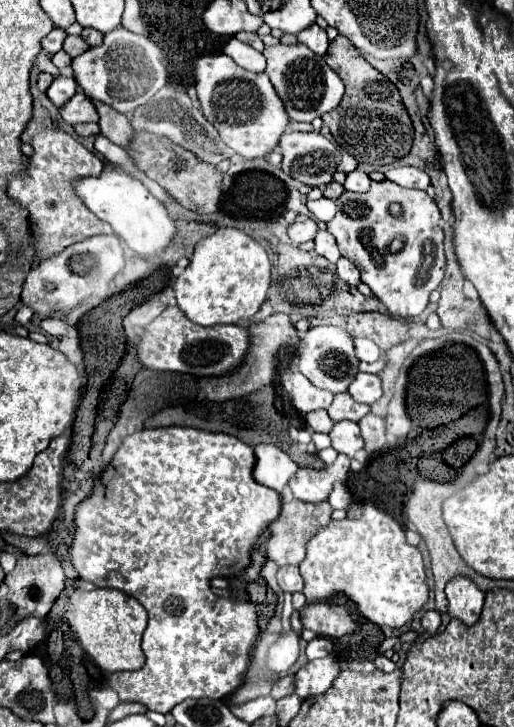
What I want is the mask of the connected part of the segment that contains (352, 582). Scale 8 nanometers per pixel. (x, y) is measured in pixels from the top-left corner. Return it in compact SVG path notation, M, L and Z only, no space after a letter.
M380 508L378 512L364 512L358 520L332 520L326 528L320 528L306 544L306 558L300 564L300 574L304 578L302 594L306 596L306 604L330 600L332 596L346 596L358 606L358 612L366 620L374 622L380 628L390 626L398 630L406 626L428 602L422 552L406 542L404 528L384 508Z

